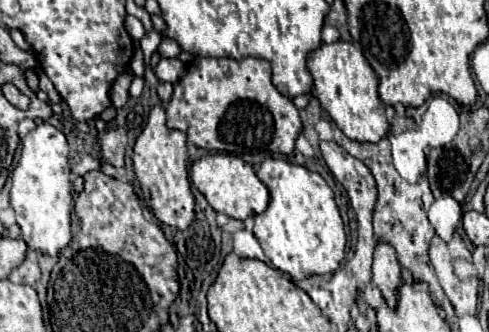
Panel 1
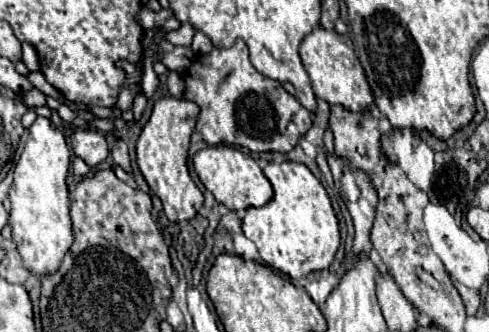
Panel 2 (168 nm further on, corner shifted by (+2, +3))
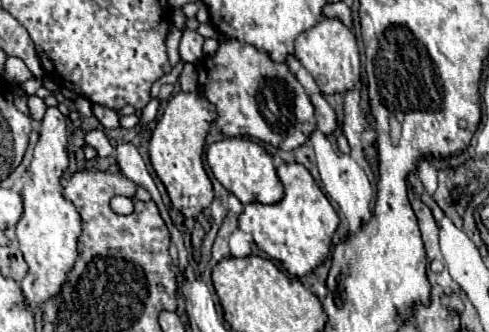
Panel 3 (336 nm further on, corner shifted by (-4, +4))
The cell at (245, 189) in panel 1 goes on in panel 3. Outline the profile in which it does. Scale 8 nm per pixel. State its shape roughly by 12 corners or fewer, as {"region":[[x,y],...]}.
{"region":[[248,138],[206,150],[216,180],[242,204],[284,196],[270,154]]}

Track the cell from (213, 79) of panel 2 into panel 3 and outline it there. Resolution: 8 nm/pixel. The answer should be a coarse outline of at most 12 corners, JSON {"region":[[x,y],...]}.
{"region":[[224,40],[196,64],[224,136],[294,150],[314,106],[286,64]]}

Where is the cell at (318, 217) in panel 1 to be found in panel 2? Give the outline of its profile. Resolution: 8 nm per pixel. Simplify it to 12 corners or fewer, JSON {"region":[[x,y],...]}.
{"region":[[268,163],[244,235],[292,279],[328,269],[340,231],[306,165]]}

